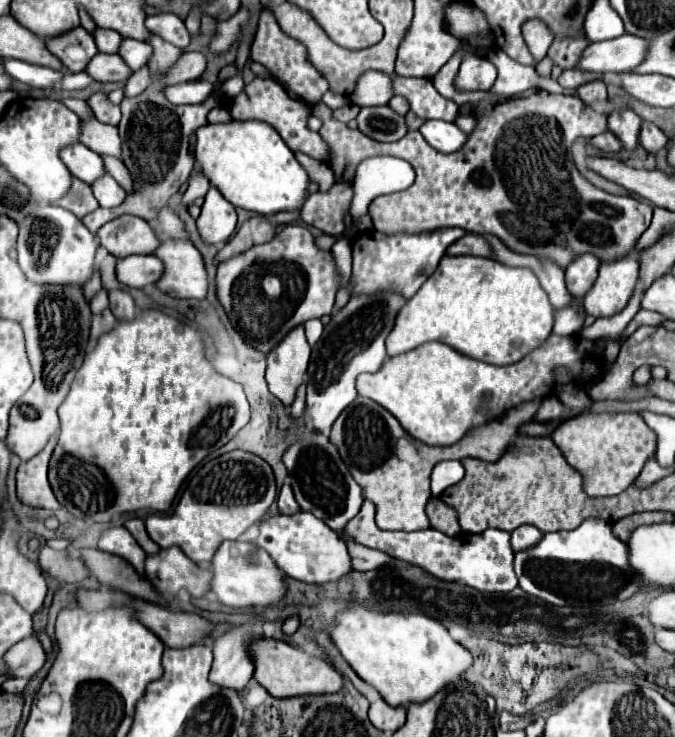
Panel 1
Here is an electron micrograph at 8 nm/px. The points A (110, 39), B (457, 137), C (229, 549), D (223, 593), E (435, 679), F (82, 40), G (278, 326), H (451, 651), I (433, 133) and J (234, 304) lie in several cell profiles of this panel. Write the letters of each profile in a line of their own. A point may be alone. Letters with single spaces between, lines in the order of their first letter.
A
B I
C D
E H
F
G J

